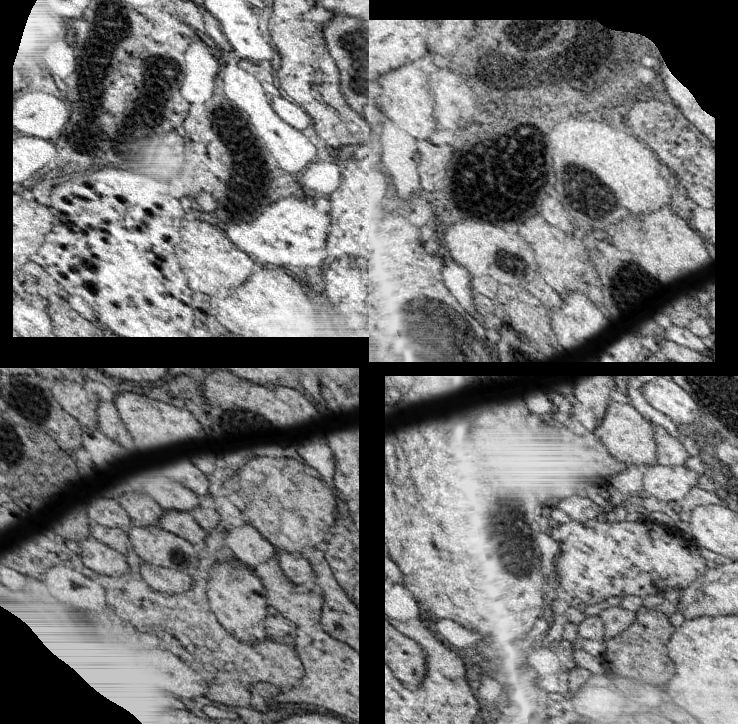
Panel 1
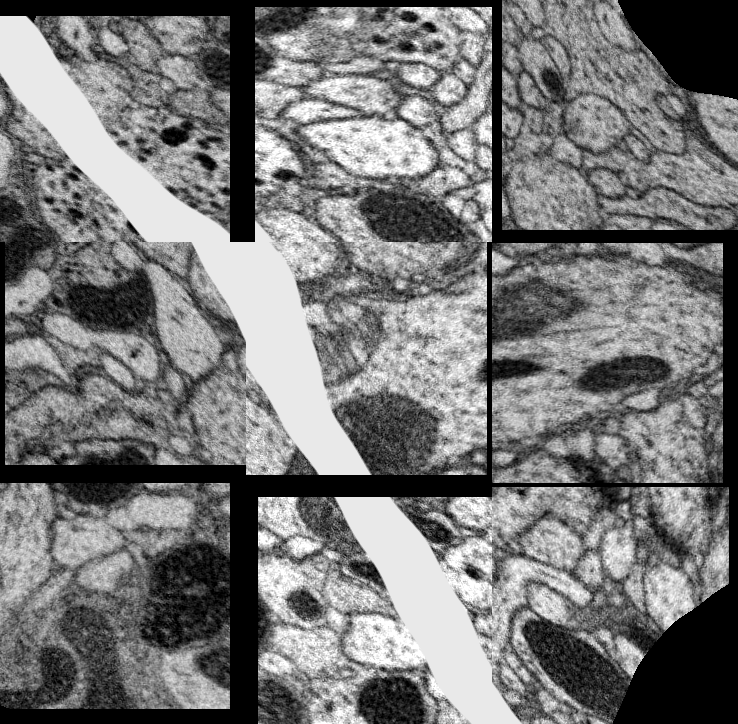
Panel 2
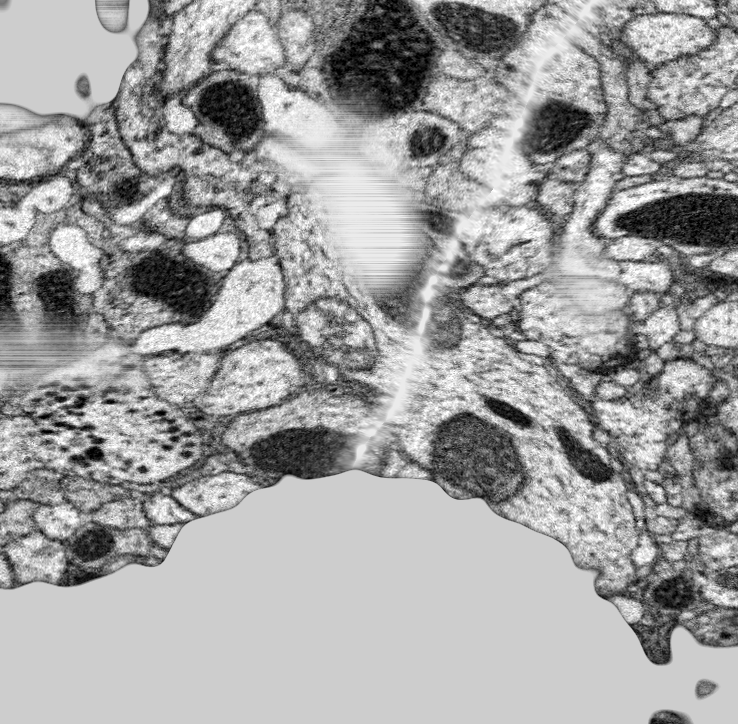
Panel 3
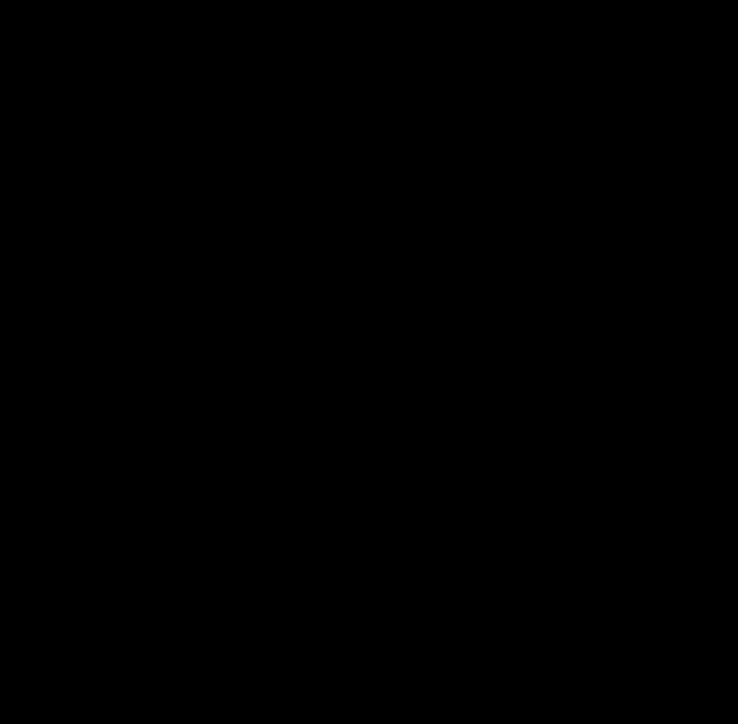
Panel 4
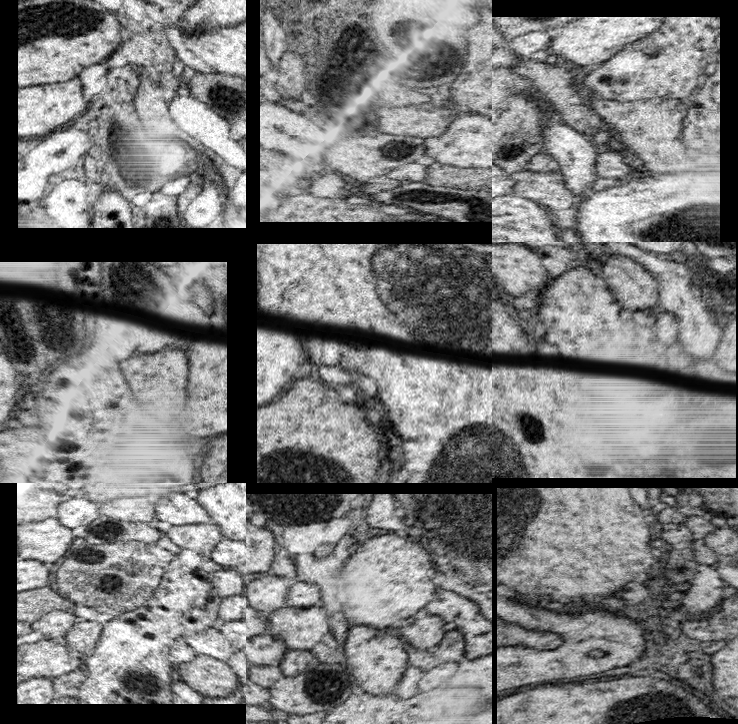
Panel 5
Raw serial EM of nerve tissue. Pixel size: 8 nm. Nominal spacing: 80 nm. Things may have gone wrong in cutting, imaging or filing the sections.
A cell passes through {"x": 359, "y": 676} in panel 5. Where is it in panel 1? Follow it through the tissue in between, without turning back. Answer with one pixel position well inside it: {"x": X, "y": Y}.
{"x": 235, "y": 596}

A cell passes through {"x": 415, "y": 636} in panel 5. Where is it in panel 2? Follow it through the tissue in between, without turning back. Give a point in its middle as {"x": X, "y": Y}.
{"x": 607, "y": 182}

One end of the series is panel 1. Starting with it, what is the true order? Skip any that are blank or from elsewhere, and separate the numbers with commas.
1, 2, 3, 5

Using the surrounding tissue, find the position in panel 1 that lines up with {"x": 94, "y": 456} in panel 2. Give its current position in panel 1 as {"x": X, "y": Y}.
{"x": 351, "y": 49}

